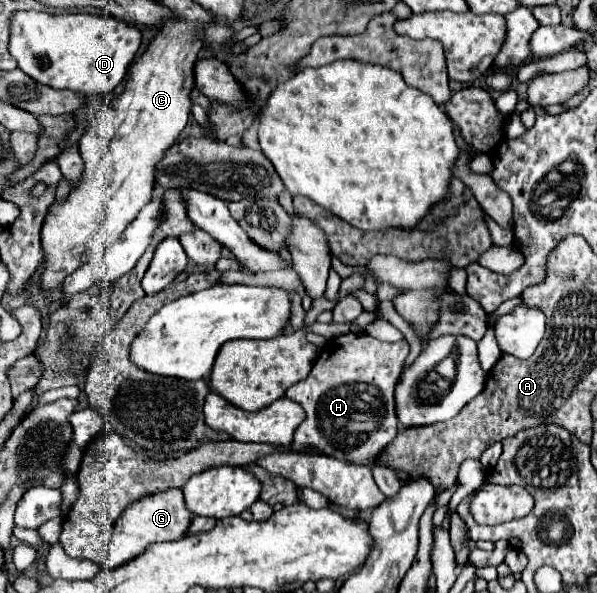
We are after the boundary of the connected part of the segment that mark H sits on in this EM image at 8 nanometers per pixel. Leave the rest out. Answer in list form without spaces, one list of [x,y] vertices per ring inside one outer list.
[[[350,332],[328,340],[308,378],[286,390],[286,396],[306,410],[302,426],[294,432],[294,452],[314,446],[318,452],[348,464],[370,464],[398,432],[394,386],[406,356],[406,340],[388,344],[366,332]]]

